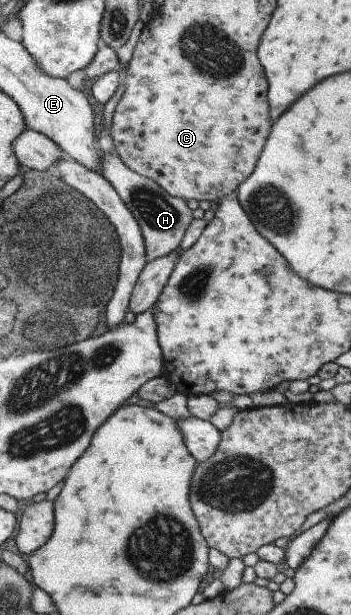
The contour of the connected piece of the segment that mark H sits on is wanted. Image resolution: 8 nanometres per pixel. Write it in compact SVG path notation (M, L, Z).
M116 150L102 154L100 176L104 176L106 180L110 181L110 184L114 185L116 192L120 194L122 200L125 200L128 208L134 213L138 224L141 224L145 233L146 263L164 258L164 256L172 254L174 250L184 247L186 243L183 238L186 230L194 219L202 219L203 217L203 210L200 208L191 209L186 199L172 196L156 180L142 176L130 168Z

